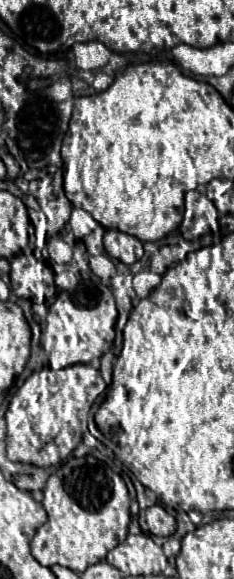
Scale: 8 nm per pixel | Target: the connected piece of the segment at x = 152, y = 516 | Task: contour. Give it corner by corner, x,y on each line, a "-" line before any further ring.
160,504
146,508
144,520
146,520
148,532
154,536
172,536
176,530
176,520

